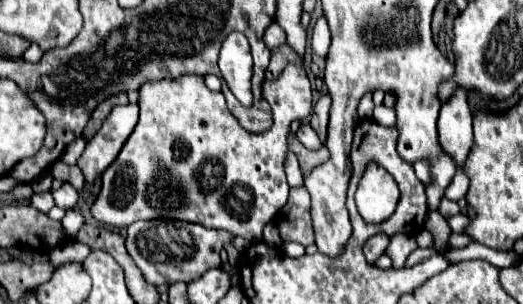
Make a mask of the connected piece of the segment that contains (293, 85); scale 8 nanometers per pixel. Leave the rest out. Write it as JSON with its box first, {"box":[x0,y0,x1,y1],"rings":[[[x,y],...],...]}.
{"box":[92,66,312,242],"rings":[[[286,66],[284,72],[280,74],[280,78],[274,80],[264,80],[262,84],[262,94],[264,98],[268,98],[268,104],[272,106],[272,116],[274,116],[274,124],[270,130],[262,132],[262,134],[248,134],[248,130],[244,130],[238,120],[230,114],[230,110],[226,108],[226,100],[222,96],[222,92],[212,92],[206,84],[204,78],[200,78],[198,74],[182,74],[178,78],[164,78],[164,80],[150,80],[144,82],[138,90],[140,98],[138,98],[138,106],[140,106],[140,120],[134,128],[134,132],[130,134],[130,138],[126,140],[124,148],[120,150],[118,158],[114,164],[108,166],[108,170],[102,174],[102,192],[98,196],[98,200],[92,204],[92,216],[104,224],[104,226],[112,226],[112,228],[128,228],[132,222],[136,220],[152,220],[152,218],[176,218],[176,220],[188,220],[188,222],[196,222],[208,228],[220,228],[220,230],[228,230],[234,236],[242,236],[250,242],[258,242],[262,238],[262,228],[276,216],[276,212],[286,204],[288,200],[288,182],[286,182],[286,172],[284,172],[284,156],[288,150],[288,130],[290,130],[290,122],[298,120],[298,118],[306,118],[312,112],[312,88],[310,88],[310,80],[306,76],[306,72],[298,66]]]}

